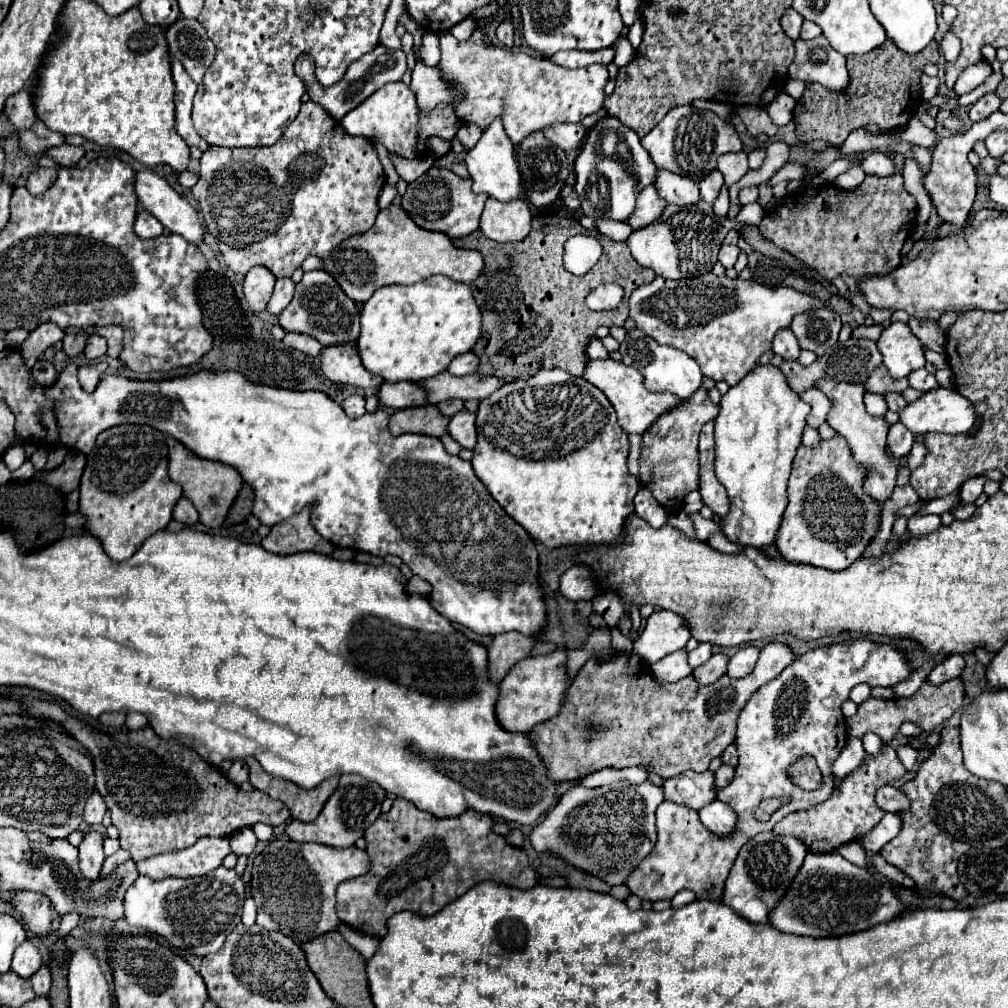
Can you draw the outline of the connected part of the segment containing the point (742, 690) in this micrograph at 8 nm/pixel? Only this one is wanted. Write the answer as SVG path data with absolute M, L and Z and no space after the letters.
M772 642L762 648L752 674L744 678L736 680L722 676L710 686L698 686L698 682L692 676L686 676L680 682L660 686L650 676L646 664L636 654L618 652L610 660L602 660L602 662L590 658L580 668L570 690L566 690L566 702L562 704L562 710L554 718L534 726L530 732L530 740L534 742L536 752L542 758L554 782L566 782L566 780L578 782L584 776L602 770L606 766L610 768L648 766L648 770L660 774L662 778L670 778L686 770L704 772L708 770L708 764L714 758L722 756L722 752L734 742L738 714L744 708L744 704L750 700L750 696L760 686L774 680L792 660L794 654L788 646Z

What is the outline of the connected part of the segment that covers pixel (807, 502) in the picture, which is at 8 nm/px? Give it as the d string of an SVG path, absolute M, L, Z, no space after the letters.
M836 434L818 446L800 446L788 482L788 506L784 510L776 546L790 562L804 562L826 570L846 570L862 556L880 528L880 510L862 490L866 470L854 462L848 442Z

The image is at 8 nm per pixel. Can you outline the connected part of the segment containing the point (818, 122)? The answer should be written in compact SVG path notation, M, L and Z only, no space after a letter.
M890 40L864 56L850 56L850 84L844 92L828 92L824 86L806 84L806 90L794 108L798 138L802 142L824 138L832 146L840 148L846 136L864 124L874 122L884 130L904 126L916 114L922 102L918 92L918 78L922 74L920 68L924 64L938 64L938 56L940 52L936 42L930 42L930 46L926 46L920 54L910 56L898 50Z

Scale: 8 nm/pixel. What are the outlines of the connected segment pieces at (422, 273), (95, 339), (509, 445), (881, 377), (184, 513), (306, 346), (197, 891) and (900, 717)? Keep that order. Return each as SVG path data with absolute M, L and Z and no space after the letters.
M394 204L380 210L370 230L340 242L322 264L322 270L326 270L354 302L366 302L380 286L414 284L434 274L446 274L456 282L472 284L484 266L482 254L476 250L454 248L446 234L422 230L400 206Z
M92 334L88 338L88 344L84 348L84 356L88 360L96 360L96 358L102 358L106 356L106 338L102 338L100 334Z
M540 370L532 378L514 380L510 384L504 384L500 390L496 390L488 398L484 398L476 412L476 428L478 428L478 444L474 448L474 458L472 458L476 476L490 490L492 498L508 512L508 516L512 516L534 540L540 540L546 548L558 548L564 544L612 544L620 538L624 520L634 510L632 498L640 490L640 484L638 484L638 478L632 476L626 466L628 434L624 434L624 430L618 426L616 412L614 412L612 404L608 402L608 398L602 394L602 390L598 390L584 378L570 376L564 370Z
M876 366L874 372L870 374L870 378L866 378L864 382L864 390L866 392L874 392L874 394L888 394L888 392L902 392L908 388L908 380L894 380L890 378L886 366Z
M180 498L178 504L174 506L172 518L182 522L182 524L186 524L186 526L194 526L198 522L198 512L196 512L196 508L186 498Z
M288 332L282 339L282 343L286 344L287 348L306 352L310 356L320 356L320 350L322 350L322 344L318 340L314 340L308 334L298 334L298 332Z
M224 866L198 878L152 880L138 876L124 898L124 916L130 926L150 930L184 952L206 956L222 948L226 936L240 924L246 886L236 870Z
M960 678L948 680L940 686L930 686L930 682L924 682L918 692L910 698L892 698L892 700L876 700L876 698L868 698L858 706L858 712L846 720L848 724L848 734L862 738L864 732L874 732L878 734L884 742L890 742L896 732L900 730L900 724L910 720L916 722L924 728L924 732L932 732L934 728L942 726L964 702L964 686Z

